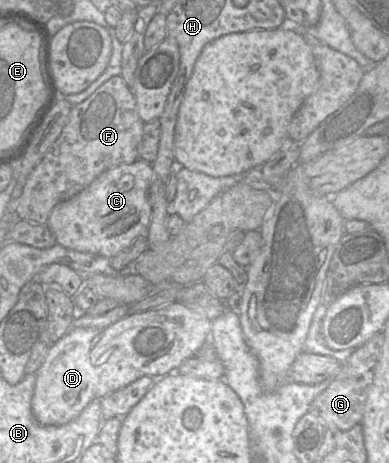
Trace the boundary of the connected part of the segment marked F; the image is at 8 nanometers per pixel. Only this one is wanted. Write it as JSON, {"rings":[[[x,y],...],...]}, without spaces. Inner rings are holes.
{"rings":[[[120,75],[110,78],[86,100],[74,105],[68,124],[40,163],[30,173],[24,185],[16,209],[20,219],[46,225],[51,210],[59,202],[77,195],[106,170],[138,160],[138,145],[142,139],[144,124],[145,122],[138,114],[135,97]]]}

